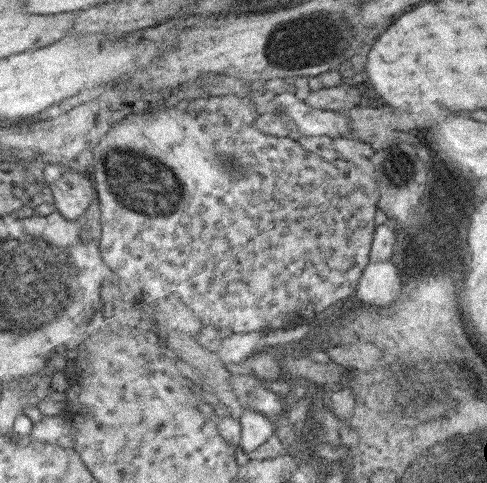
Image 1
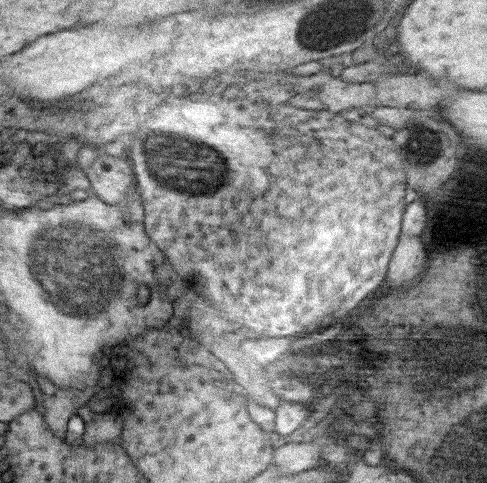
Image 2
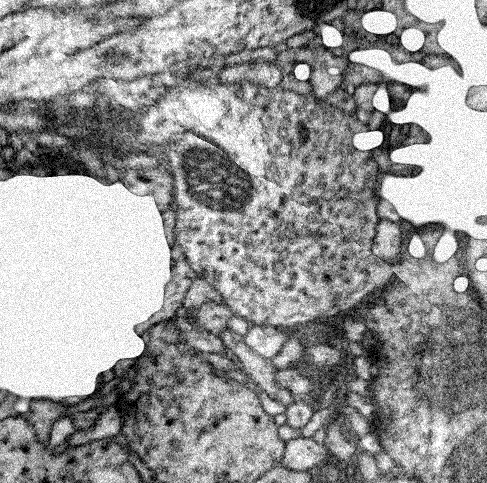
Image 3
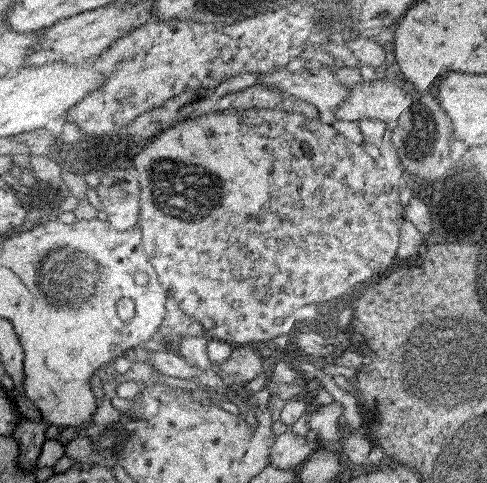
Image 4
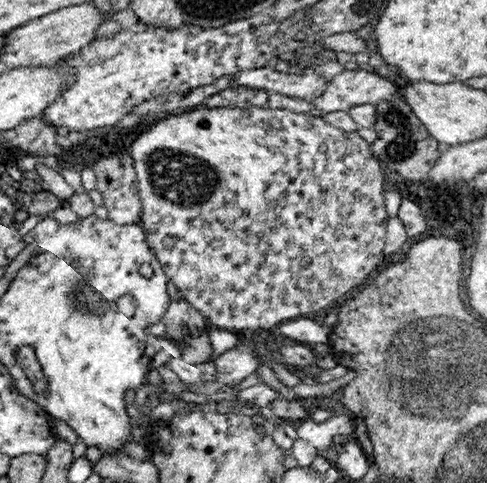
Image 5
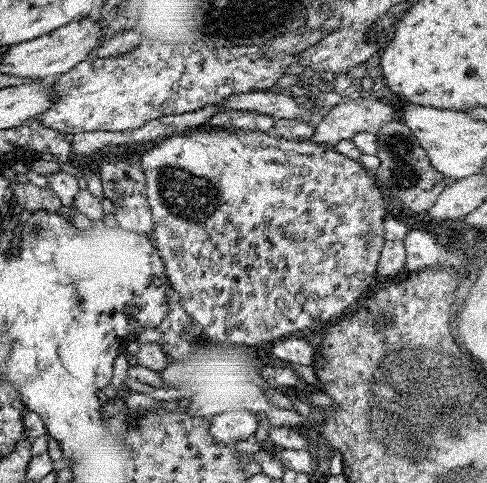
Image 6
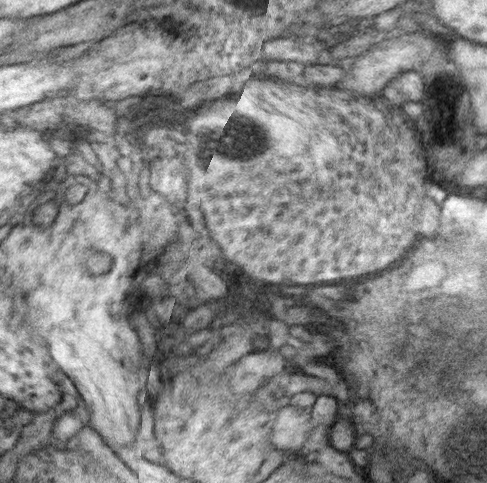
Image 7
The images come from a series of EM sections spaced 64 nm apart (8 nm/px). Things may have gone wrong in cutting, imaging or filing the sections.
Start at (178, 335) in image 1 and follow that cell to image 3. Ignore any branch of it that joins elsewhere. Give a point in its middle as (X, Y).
(258, 368)

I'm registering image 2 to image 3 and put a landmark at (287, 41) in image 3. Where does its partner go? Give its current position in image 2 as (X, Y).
(291, 70)

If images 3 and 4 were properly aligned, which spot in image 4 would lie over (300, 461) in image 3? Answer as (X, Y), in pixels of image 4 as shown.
(296, 454)

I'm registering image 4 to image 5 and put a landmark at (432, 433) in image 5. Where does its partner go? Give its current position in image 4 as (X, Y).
(435, 424)

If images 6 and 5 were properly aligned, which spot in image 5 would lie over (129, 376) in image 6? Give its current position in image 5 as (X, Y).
(156, 384)

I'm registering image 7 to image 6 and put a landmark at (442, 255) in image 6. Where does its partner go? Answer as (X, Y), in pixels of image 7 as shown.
(478, 219)

